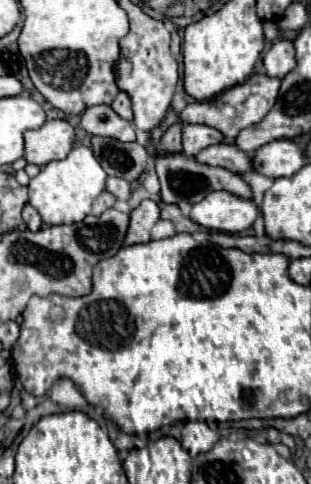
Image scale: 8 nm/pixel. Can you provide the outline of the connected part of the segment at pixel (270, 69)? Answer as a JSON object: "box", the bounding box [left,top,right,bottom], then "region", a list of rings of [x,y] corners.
{"box":[263,39,295,79],"region":[[[277,39],[263,55],[263,65],[269,77],[283,79],[295,67],[295,47],[289,39]]]}

